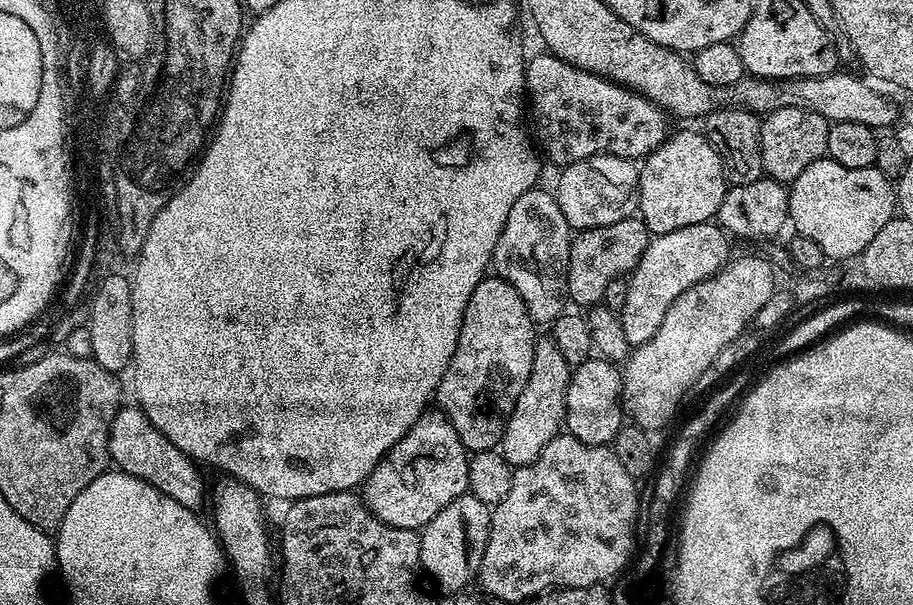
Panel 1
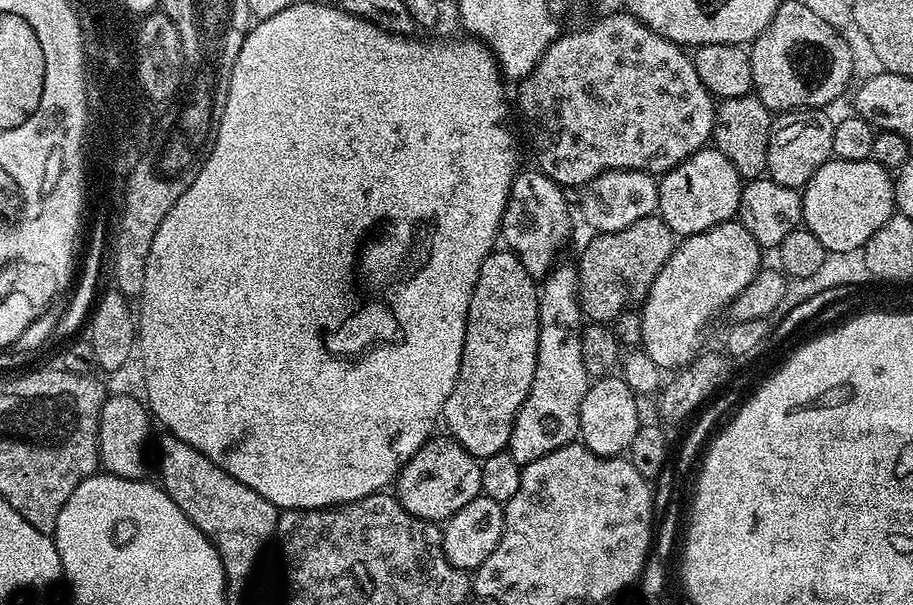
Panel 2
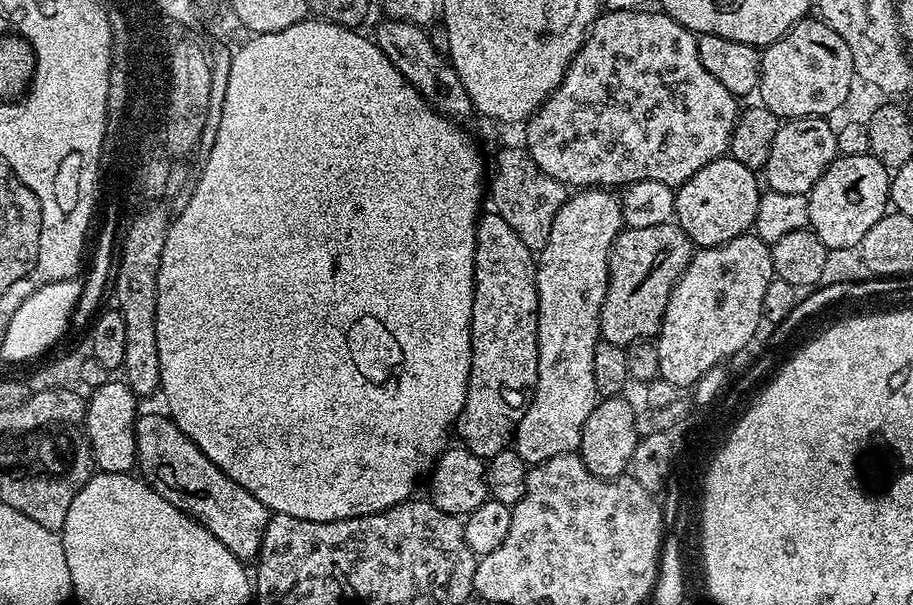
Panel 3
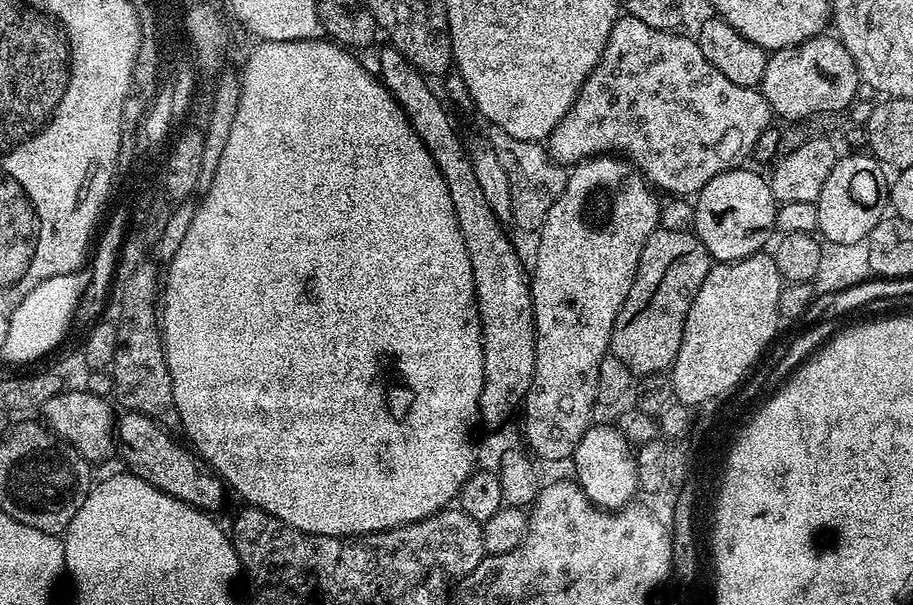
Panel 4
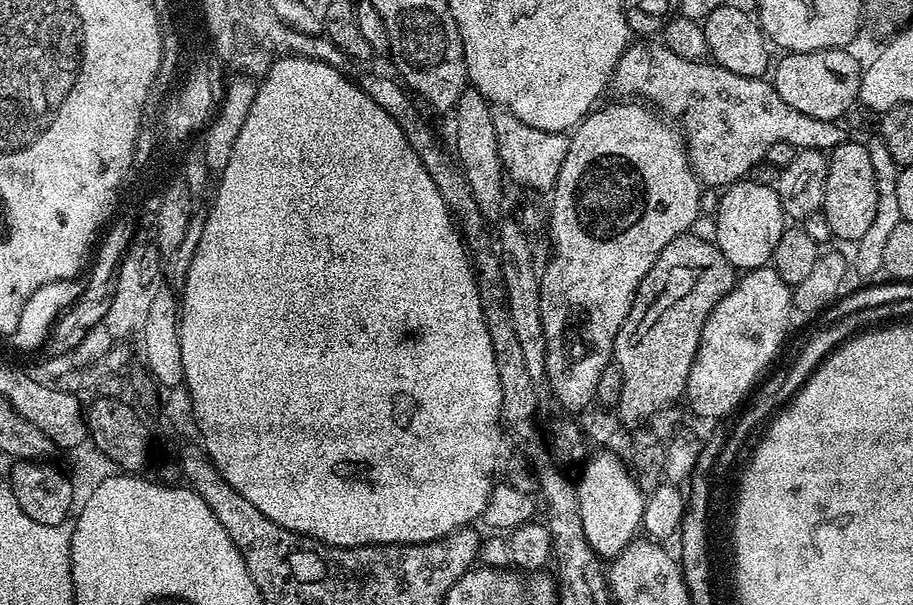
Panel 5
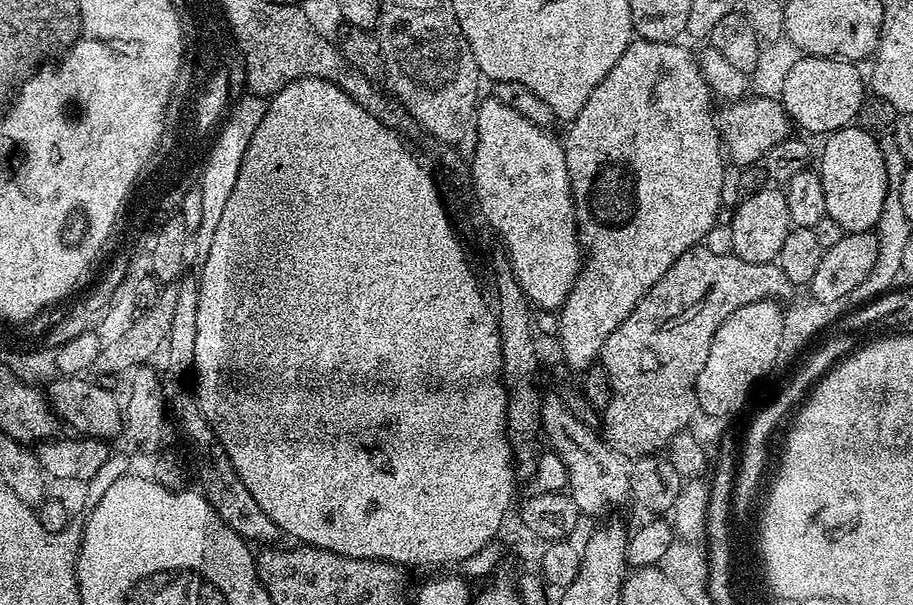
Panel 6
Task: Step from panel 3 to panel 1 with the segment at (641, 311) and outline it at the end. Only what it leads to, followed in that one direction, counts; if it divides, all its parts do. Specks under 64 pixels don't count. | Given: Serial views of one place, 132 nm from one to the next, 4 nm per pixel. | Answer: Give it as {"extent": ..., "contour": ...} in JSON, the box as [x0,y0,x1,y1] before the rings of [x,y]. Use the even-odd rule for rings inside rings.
{"extent":[567,216,650,310],"contour":[[[627,216],[622,222],[577,231],[570,246],[568,263],[567,299],[581,304],[584,310],[603,301],[606,286],[614,279],[627,277],[638,266],[650,239],[648,227],[636,216]]]}

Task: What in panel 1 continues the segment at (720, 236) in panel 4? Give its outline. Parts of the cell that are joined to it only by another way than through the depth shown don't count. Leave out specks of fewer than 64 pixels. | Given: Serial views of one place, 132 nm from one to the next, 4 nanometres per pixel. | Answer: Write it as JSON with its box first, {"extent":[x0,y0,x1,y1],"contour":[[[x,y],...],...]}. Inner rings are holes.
{"extent":[639,131,726,236],"contour":[[[673,131],[649,156],[645,156],[640,169],[639,219],[643,220],[652,236],[682,230],[682,226],[707,224],[722,206],[726,191],[722,158],[710,146],[703,131]]]}

